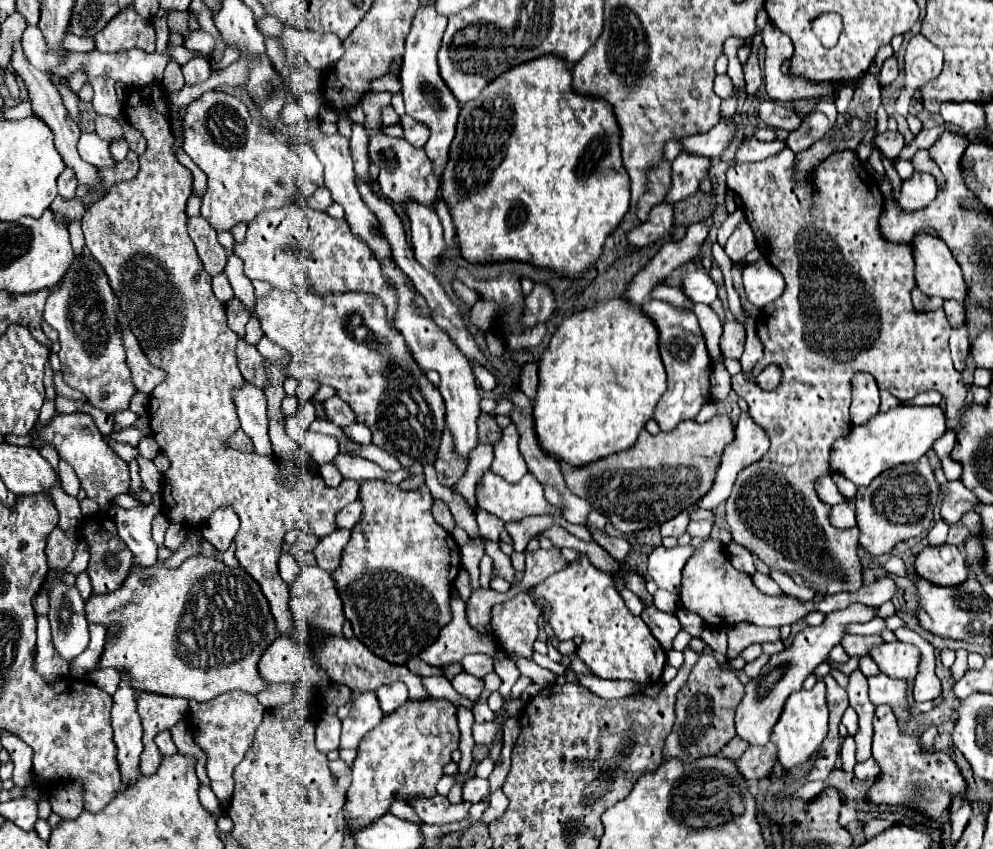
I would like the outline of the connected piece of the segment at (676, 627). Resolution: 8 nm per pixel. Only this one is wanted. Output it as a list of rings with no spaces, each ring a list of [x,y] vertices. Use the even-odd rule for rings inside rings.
[[[651,606],[651,608],[645,608],[645,610],[641,612],[641,618],[643,618],[645,624],[651,628],[653,636],[661,642],[663,650],[669,650],[673,638],[675,638],[677,632],[681,630],[681,624],[679,624],[677,616],[675,616],[675,614],[659,612],[655,606]]]

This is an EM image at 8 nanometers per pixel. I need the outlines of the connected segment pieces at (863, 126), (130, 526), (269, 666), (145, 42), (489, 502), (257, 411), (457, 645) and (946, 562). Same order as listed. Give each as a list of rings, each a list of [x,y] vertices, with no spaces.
[[[865,74],[861,78],[861,82],[857,84],[857,88],[855,88],[855,96],[853,96],[853,100],[849,104],[849,110],[843,114],[843,120],[839,116],[837,124],[823,136],[823,140],[815,142],[811,148],[807,148],[807,150],[803,150],[803,152],[797,154],[797,172],[799,172],[799,178],[803,178],[805,174],[809,174],[821,160],[827,158],[827,154],[841,152],[841,150],[855,150],[861,144],[861,140],[867,134],[867,130],[875,128],[875,112],[877,112],[879,104],[881,104],[881,84],[879,84],[879,80],[877,80],[875,74]]]
[[[153,504],[137,510],[111,510],[121,540],[133,552],[133,566],[155,566],[159,562],[157,544],[151,536],[151,522],[157,514],[159,508]]]
[[[279,636],[261,656],[259,674],[275,684],[275,682],[309,682],[321,684],[325,672],[317,666],[311,652],[299,644],[295,644],[287,636]]]
[[[131,8],[117,14],[99,34],[95,34],[95,44],[101,52],[117,52],[125,48],[143,48],[147,52],[155,50],[155,30],[149,20],[139,18]]]
[[[489,470],[485,472],[485,476],[481,478],[481,482],[477,484],[477,506],[485,508],[489,514],[511,522],[511,520],[523,520],[527,516],[539,516],[539,514],[549,514],[549,516],[561,516],[563,512],[557,506],[551,506],[545,496],[543,496],[543,484],[535,480],[535,476],[529,472],[521,478],[521,482],[511,484],[503,478],[499,478],[497,474],[491,474]]]
[[[245,382],[241,390],[235,390],[237,414],[241,420],[241,428],[247,436],[251,436],[257,454],[273,456],[273,448],[267,434],[267,404],[263,390]]]
[[[465,608],[451,610],[453,620],[441,630],[439,638],[419,654],[419,658],[431,666],[443,666],[451,662],[461,662],[469,654],[489,654],[497,652],[497,644],[493,636],[481,634],[471,628],[465,616]]]
[[[951,544],[923,548],[915,558],[915,572],[939,586],[959,586],[971,576],[963,554]]]

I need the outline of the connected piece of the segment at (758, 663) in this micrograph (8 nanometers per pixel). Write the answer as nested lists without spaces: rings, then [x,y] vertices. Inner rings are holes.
[[[763,654],[763,656],[759,656],[757,660],[753,660],[753,662],[749,662],[749,664],[745,664],[745,668],[743,668],[743,672],[749,676],[749,678],[755,678],[757,674],[759,674],[759,670],[761,670],[761,666],[765,664],[769,660],[769,656],[767,654]]]

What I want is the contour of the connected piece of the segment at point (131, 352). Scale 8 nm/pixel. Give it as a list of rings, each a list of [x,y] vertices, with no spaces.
[[[119,324],[119,332],[121,332],[121,338],[123,338],[125,352],[127,352],[127,366],[131,370],[133,384],[137,386],[139,392],[151,394],[151,390],[163,380],[163,370],[149,364],[147,356],[143,354],[143,350],[141,350],[135,334],[131,334],[129,326]]]

